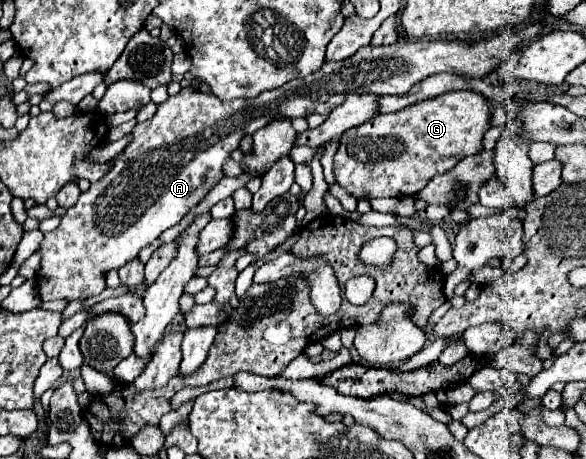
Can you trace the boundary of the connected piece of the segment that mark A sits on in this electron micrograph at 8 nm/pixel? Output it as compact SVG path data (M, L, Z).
M534 22L528 24L522 30L502 30L486 38L478 38L474 42L470 40L416 40L416 42L396 42L390 46L362 46L356 54L352 54L346 60L340 62L324 62L322 68L310 76L290 80L282 88L274 88L268 92L262 92L256 98L240 98L240 100L218 100L214 94L194 92L190 88L182 88L178 96L168 98L158 106L158 112L154 118L136 124L132 130L134 140L130 146L122 150L122 154L112 162L110 172L90 184L88 192L82 192L78 202L68 208L66 216L62 218L60 226L48 234L44 234L44 240L38 248L42 254L42 268L38 272L38 292L44 302L48 300L84 300L90 296L100 294L106 286L106 274L112 268L120 268L122 264L138 258L138 252L154 242L164 230L170 226L176 226L194 204L198 204L200 198L212 190L220 178L222 178L222 162L230 158L230 152L238 148L240 140L246 134L256 132L264 124L268 124L274 116L290 116L300 118L308 114L328 114L334 110L346 96L354 92L374 92L374 94L406 94L416 82L438 74L438 72L450 72L450 74L462 74L472 78L484 78L492 70L506 62L512 54L522 50L524 44L530 44L534 38L538 38L544 30L546 22Z

